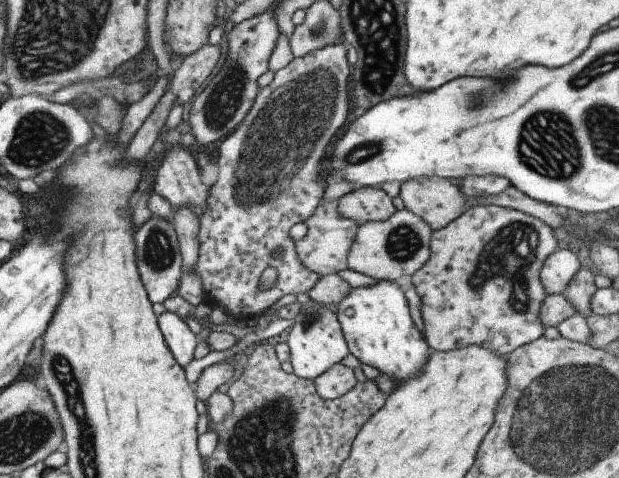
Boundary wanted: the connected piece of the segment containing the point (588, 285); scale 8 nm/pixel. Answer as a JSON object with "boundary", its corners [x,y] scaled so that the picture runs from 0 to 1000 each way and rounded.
{"boundary":[[[940,554],[935,567],[924,579],[918,598],[906,611],[911,623],[943,665],[956,659],[955,623],[964,605],[960,600],[958,577],[950,565],[952,554]]]}

